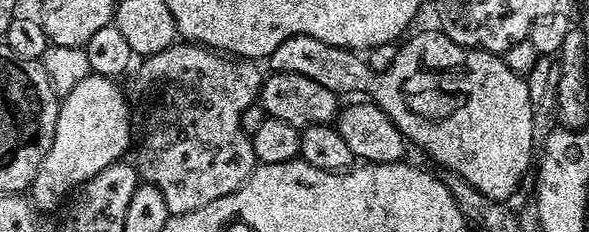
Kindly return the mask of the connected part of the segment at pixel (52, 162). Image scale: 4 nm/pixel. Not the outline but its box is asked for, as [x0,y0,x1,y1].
[31,74,133,209]

